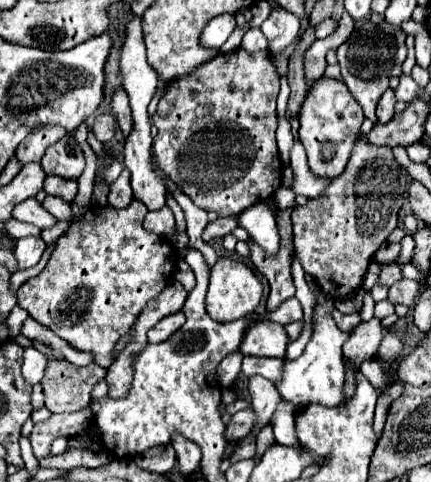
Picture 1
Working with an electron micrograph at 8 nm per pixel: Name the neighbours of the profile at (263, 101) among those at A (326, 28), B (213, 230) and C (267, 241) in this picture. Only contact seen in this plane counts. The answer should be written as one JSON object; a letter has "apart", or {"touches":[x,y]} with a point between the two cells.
{"A":"apart","B":{"touches":[227,216]},"C":{"touches":[249,206]}}

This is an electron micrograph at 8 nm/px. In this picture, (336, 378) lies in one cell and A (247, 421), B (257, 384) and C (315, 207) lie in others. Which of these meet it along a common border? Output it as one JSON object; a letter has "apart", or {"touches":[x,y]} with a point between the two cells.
{"A":"apart","B":{"touches":[277,391]},"C":{"touches":[327,295]}}

